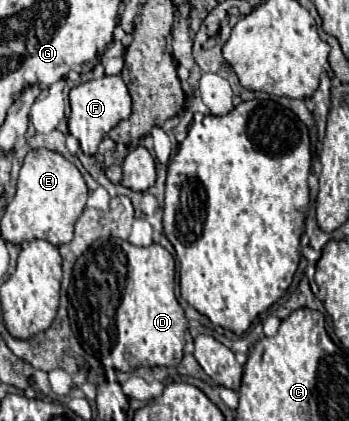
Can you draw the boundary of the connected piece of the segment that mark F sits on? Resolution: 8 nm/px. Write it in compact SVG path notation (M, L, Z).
M103 76L103 78L89 80L85 84L79 84L79 86L71 88L69 102L71 102L69 132L71 132L71 136L75 136L79 140L81 150L85 154L95 154L103 136L109 134L109 130L115 124L129 118L129 114L131 114L131 96L129 96L127 84L121 80L121 76Z

